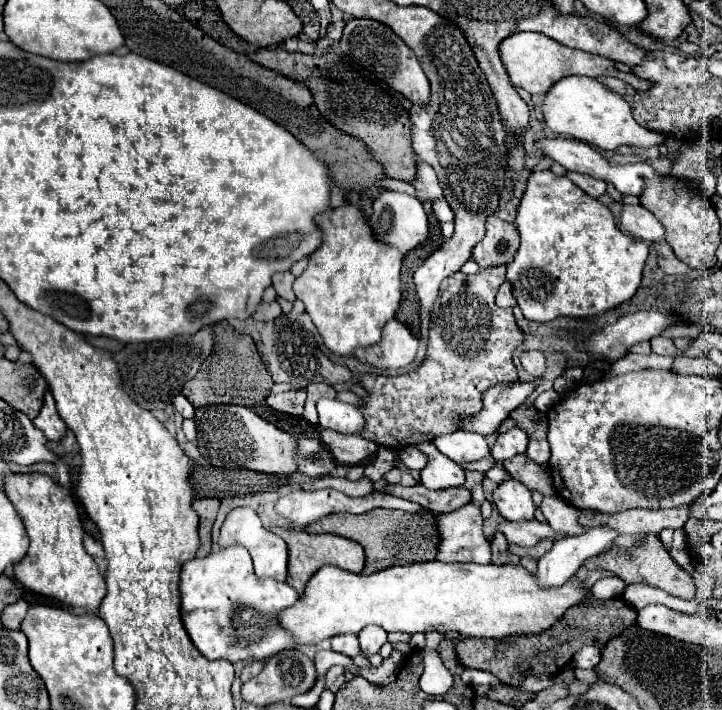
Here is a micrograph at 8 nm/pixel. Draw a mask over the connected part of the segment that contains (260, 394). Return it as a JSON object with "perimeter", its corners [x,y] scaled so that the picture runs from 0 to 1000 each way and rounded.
{"perimeter":[[[305,454],[296,462],[294,499],[280,510],[274,527],[255,541],[252,552],[269,575],[291,572],[291,569],[332,569],[332,572],[357,575],[374,555],[377,544],[380,535],[368,521],[352,479],[346,473],[330,470],[316,454]]]}

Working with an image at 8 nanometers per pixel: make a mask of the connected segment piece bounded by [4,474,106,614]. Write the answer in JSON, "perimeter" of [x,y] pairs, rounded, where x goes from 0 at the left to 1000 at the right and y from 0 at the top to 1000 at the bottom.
{"perimeter":[[[11,668],[6,673],[6,693],[25,718],[42,758],[39,780],[19,797],[19,814],[50,837],[133,865],[147,825],[130,786],[114,769],[116,746],[100,696],[64,668]]]}

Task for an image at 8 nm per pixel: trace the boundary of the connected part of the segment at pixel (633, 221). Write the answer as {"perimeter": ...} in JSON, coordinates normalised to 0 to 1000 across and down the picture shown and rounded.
{"perimeter":[[[864,287],[861,296],[861,307],[859,307],[861,318],[867,327],[873,327],[878,335],[886,338],[906,338],[906,341],[917,341],[920,338],[920,321],[914,318],[914,313],[889,290],[870,290]]]}

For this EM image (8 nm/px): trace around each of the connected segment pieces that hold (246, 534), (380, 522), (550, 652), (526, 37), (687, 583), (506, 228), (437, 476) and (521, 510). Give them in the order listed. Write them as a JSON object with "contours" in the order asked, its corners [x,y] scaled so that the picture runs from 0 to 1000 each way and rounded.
{"contours":[[[[346,715],[321,718],[313,727],[310,738],[307,738],[302,766],[307,772],[324,769],[324,766],[338,769],[346,777],[349,789],[352,789],[352,806],[355,806],[357,814],[374,811],[374,814],[380,814],[385,820],[396,817],[396,803],[399,803],[399,772],[396,772],[396,763],[388,755],[382,755],[380,749],[374,749],[371,744],[366,744],[366,738],[360,735],[360,730],[357,730],[357,724],[352,718],[346,718]]],[[[518,715],[507,724],[457,724],[443,735],[427,741],[427,749],[435,752],[463,752],[496,763],[507,777],[504,808],[518,808],[540,797],[560,797],[573,792],[596,792],[607,783],[609,749],[607,727],[596,718],[584,721],[557,721],[557,718],[532,718]]],[[[859,842],[839,845],[839,848],[828,851],[825,856],[814,856],[814,854],[801,851],[789,859],[784,859],[781,868],[756,890],[748,890],[740,896],[701,896],[695,901],[643,899],[632,907],[632,918],[634,918],[637,932],[645,941],[662,941],[662,944],[681,946],[684,952],[690,952],[690,958],[695,963],[717,966],[723,958],[723,949],[715,944],[717,932],[731,932],[737,938],[737,949],[742,949],[742,952],[770,949],[776,941],[781,941],[792,930],[795,918],[806,907],[820,907],[820,910],[837,913],[845,899],[850,899],[859,890],[864,890],[867,885],[873,885],[881,876],[881,868],[884,868],[881,859]]],[[[715,45],[709,51],[704,51],[695,62],[693,62],[693,82],[704,99],[704,107],[709,113],[712,121],[726,124],[734,132],[756,132],[773,113],[784,110],[784,107],[820,107],[820,110],[831,110],[831,107],[853,107],[859,113],[864,113],[867,118],[878,121],[881,127],[898,127],[903,121],[903,115],[889,113],[884,107],[878,107],[875,101],[859,101],[853,96],[853,87],[828,76],[817,76],[809,70],[792,70],[753,48],[745,45]]],[[[909,752],[895,755],[895,761],[884,769],[875,772],[870,777],[834,777],[831,783],[823,783],[817,789],[809,792],[812,800],[825,800],[825,803],[842,803],[850,811],[861,814],[867,823],[898,823],[906,828],[914,828],[920,834],[925,834],[928,839],[945,842],[945,845],[961,845],[961,817],[956,814],[956,808],[950,803],[945,803],[925,780],[922,769],[917,766],[917,761]]],[[[679,304],[673,310],[673,332],[657,346],[654,366],[659,366],[665,377],[701,375],[712,366],[717,349],[720,332],[715,318],[693,310],[690,304]]],[[[584,623],[576,631],[596,645],[590,659],[582,665],[584,682],[590,687],[615,690],[626,685],[643,685],[643,662],[623,645],[612,642],[600,623]]],[[[709,673],[698,676],[684,690],[684,713],[690,715],[693,727],[704,735],[740,732],[740,721],[742,721],[734,690]]]]}

